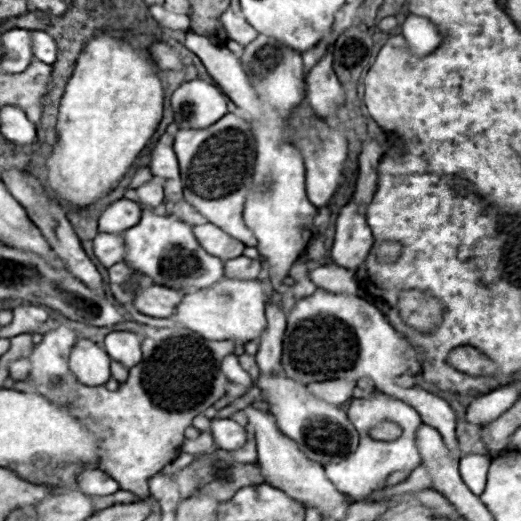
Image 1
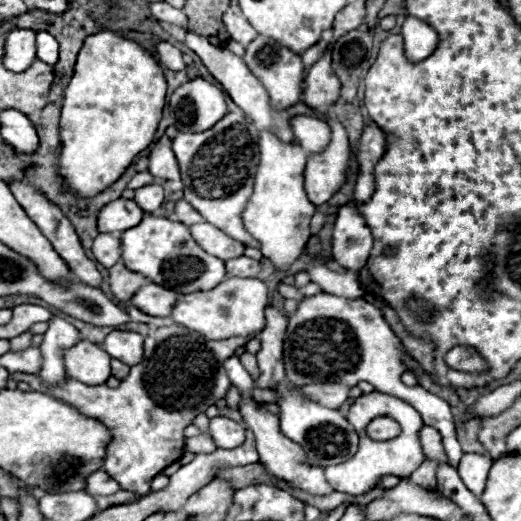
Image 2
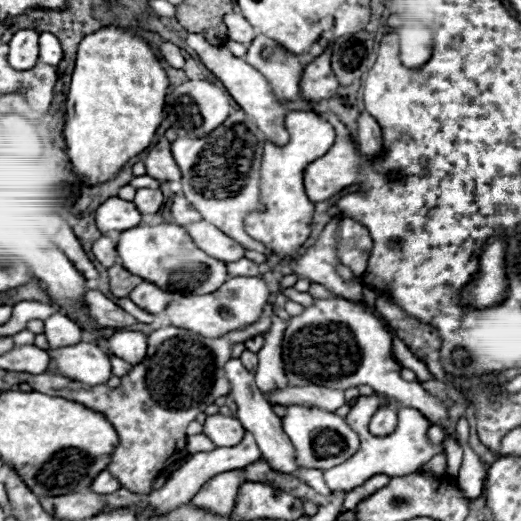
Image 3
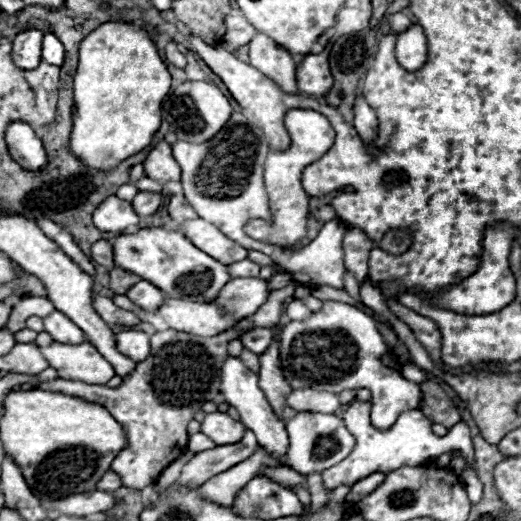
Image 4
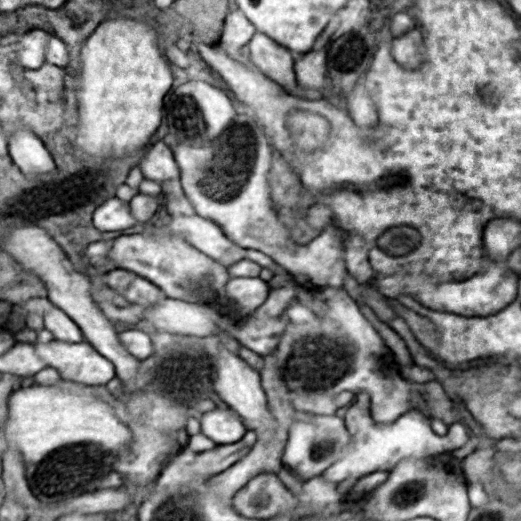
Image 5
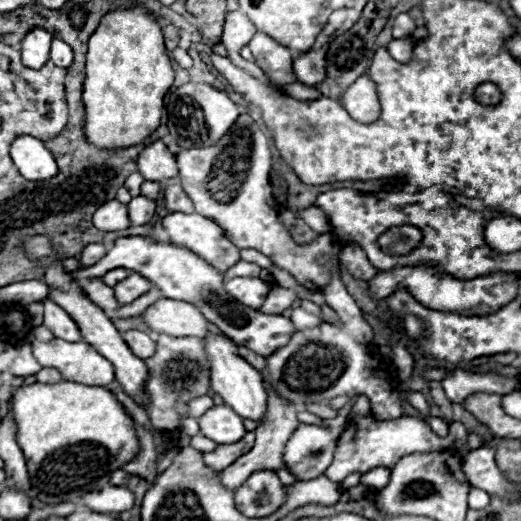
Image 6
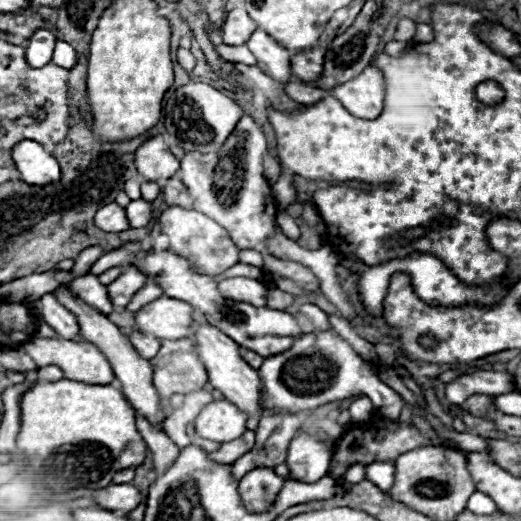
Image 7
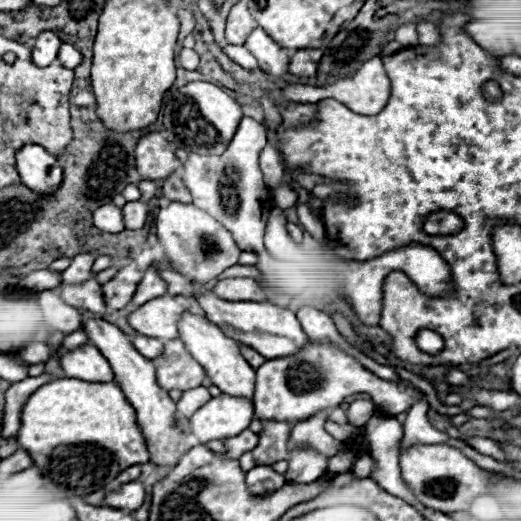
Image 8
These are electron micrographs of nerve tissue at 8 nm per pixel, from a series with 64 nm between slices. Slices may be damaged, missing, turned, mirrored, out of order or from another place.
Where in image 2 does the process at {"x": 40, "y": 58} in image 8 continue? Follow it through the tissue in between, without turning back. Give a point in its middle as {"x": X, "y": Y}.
{"x": 20, "y": 48}

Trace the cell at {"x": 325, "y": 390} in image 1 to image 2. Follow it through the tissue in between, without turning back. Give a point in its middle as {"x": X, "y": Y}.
{"x": 332, "y": 395}

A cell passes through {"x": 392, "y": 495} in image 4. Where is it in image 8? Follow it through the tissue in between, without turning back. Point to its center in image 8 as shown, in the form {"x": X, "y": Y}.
{"x": 444, "y": 478}

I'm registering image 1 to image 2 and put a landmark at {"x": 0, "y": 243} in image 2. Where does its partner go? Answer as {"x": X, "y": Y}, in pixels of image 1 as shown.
{"x": 0, "y": 243}

